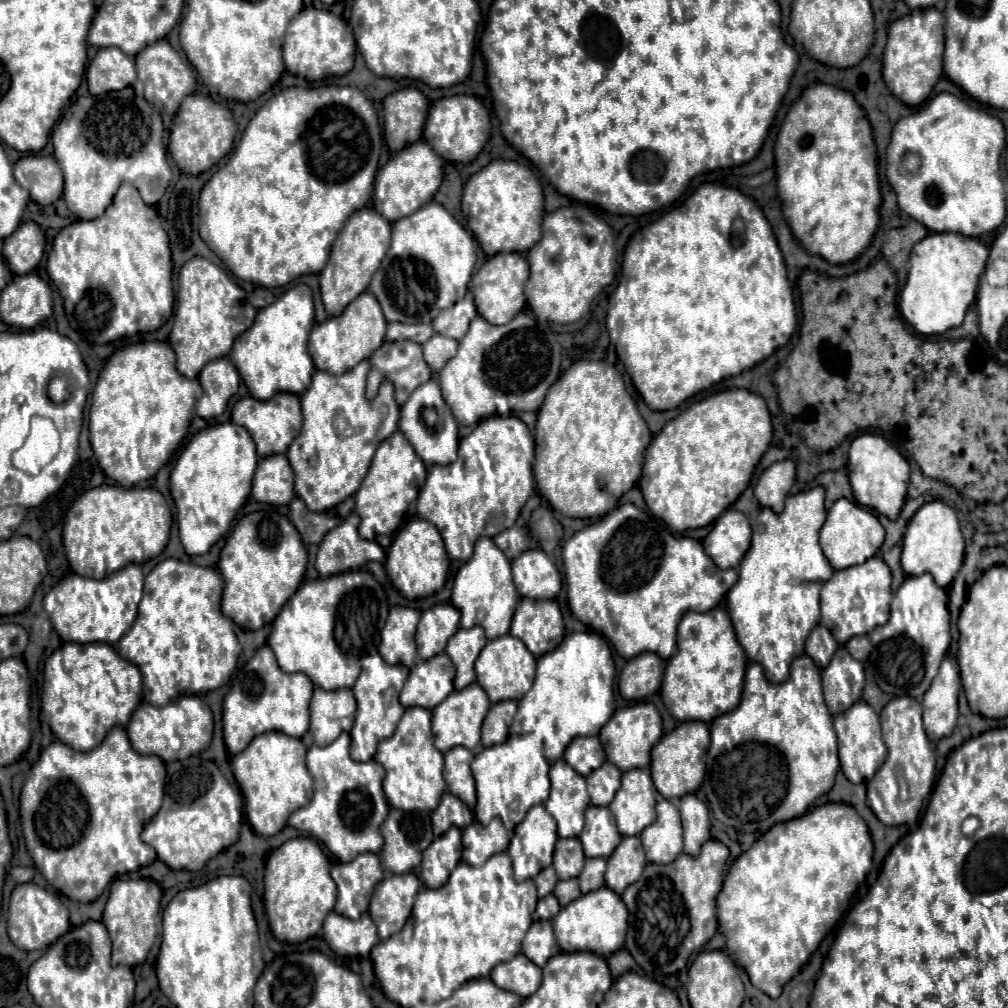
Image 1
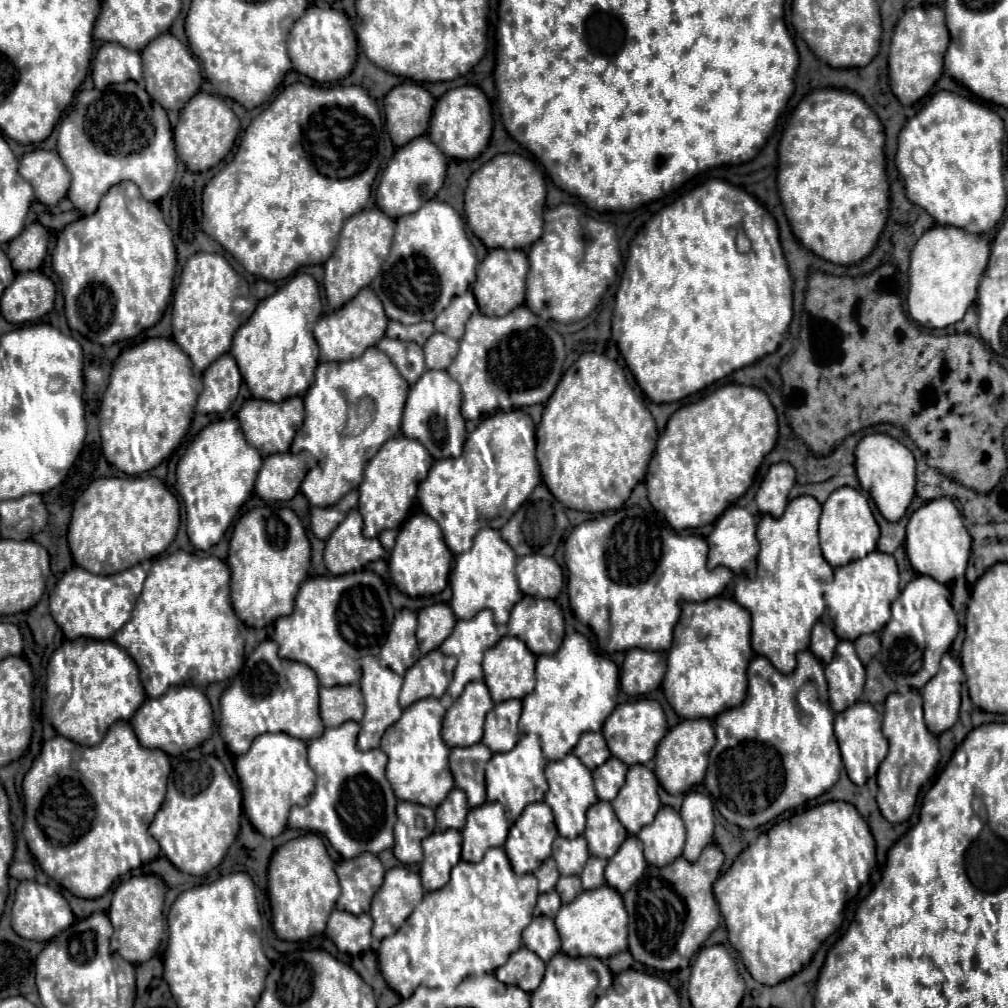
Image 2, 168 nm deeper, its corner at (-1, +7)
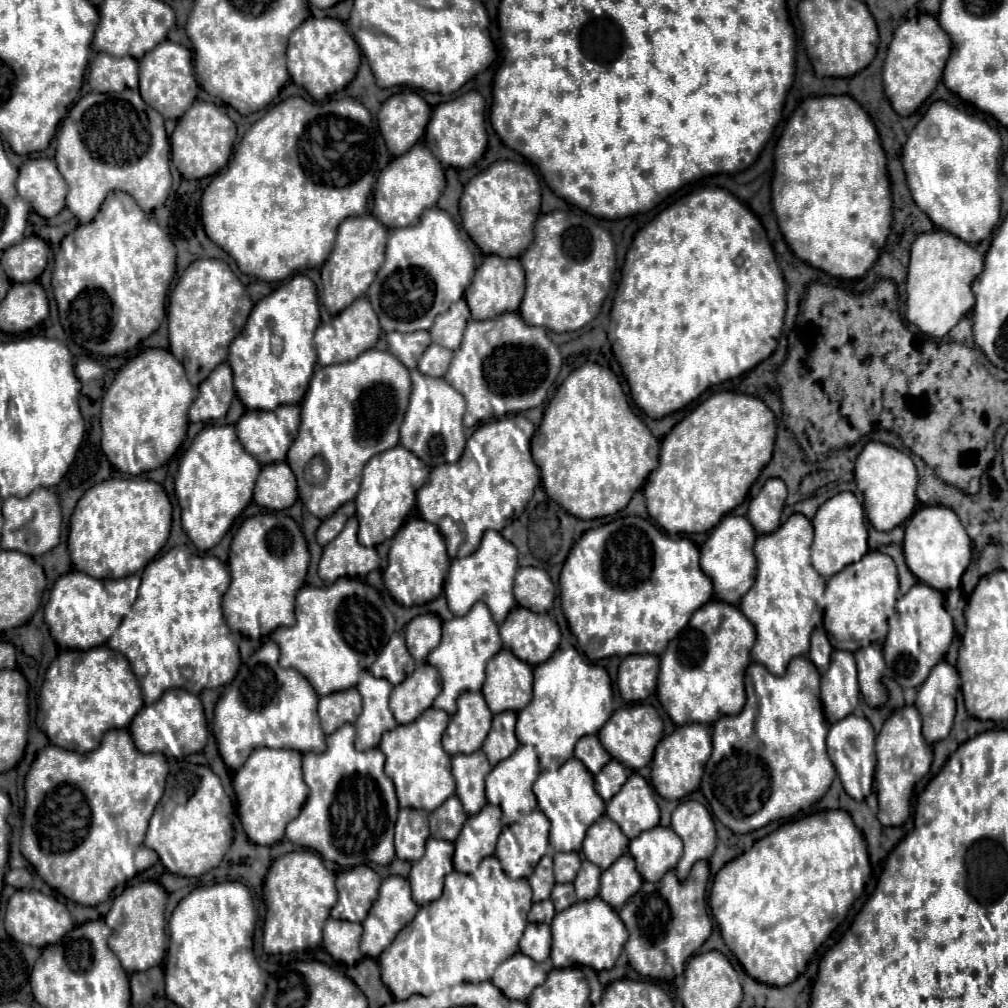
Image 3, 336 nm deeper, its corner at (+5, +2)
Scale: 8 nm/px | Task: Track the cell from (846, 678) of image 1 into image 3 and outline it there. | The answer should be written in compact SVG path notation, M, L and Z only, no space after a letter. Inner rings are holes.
M835 650L829 670L821 676L821 702L829 724L849 716L859 704L857 668L851 652Z

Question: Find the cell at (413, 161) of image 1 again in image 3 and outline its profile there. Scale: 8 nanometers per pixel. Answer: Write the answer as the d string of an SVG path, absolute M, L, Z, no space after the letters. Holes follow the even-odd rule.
M415 144L409 152L389 162L389 166L379 174L375 186L373 216L387 228L413 226L417 218L429 208L433 208L445 190L445 172L441 162L433 158L425 144Z

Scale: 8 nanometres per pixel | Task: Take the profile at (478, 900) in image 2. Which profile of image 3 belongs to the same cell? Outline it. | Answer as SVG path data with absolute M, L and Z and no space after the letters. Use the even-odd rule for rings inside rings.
M495 856L485 858L475 874L447 874L443 896L421 906L413 922L379 956L383 984L395 1000L405 1000L413 994L447 994L447 988L451 992L459 984L491 980L493 970L517 952L533 904L531 898L529 882L511 880Z

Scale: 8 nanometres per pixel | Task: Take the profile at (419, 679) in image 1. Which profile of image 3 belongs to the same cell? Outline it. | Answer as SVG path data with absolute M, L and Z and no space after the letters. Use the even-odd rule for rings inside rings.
M429 664L419 666L409 678L405 678L399 686L393 688L391 710L397 724L413 722L413 718L417 718L421 710L431 708L439 692L441 692L439 672Z

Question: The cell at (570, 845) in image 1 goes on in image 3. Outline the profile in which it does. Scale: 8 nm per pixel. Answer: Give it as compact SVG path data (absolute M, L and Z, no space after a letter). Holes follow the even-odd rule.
M555 852L553 854L555 882L573 882L579 868L581 868L581 856L577 852Z

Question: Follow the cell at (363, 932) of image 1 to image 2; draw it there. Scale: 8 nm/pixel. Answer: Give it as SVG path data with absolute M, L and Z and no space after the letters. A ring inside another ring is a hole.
M333 911L325 935L337 945L341 953L359 955L371 949L373 921L369 913L351 915L347 911Z

